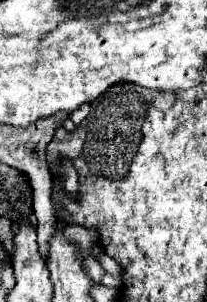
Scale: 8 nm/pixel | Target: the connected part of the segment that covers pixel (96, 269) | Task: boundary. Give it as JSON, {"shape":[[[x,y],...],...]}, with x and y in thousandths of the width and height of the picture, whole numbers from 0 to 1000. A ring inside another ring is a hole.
{"shape":[[[425,848],[425,854],[406,861],[406,887],[415,887],[425,914],[435,914],[454,934],[483,934],[483,921],[512,907],[512,894],[493,887],[493,874],[483,874],[464,854],[444,854],[444,848]]]}

